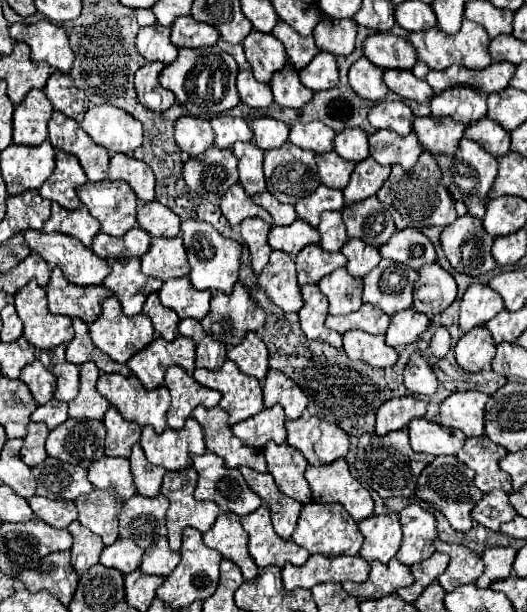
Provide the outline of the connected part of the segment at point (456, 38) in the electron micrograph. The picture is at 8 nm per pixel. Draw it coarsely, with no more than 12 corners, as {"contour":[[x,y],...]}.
{"contour":[[464,18],[458,34],[438,26],[410,32],[418,60],[486,68],[490,38]]}

